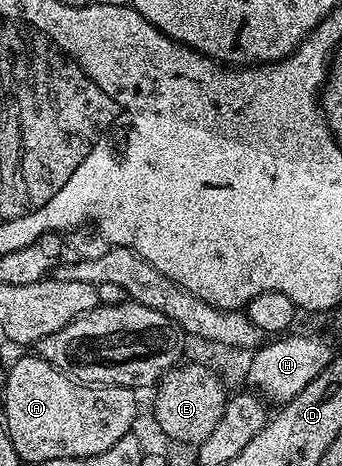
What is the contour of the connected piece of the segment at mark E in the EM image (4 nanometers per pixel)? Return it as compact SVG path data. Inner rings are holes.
M178 363L166 371L155 386L153 417L157 425L173 441L197 447L219 424L227 400L225 385L218 374L203 363Z

